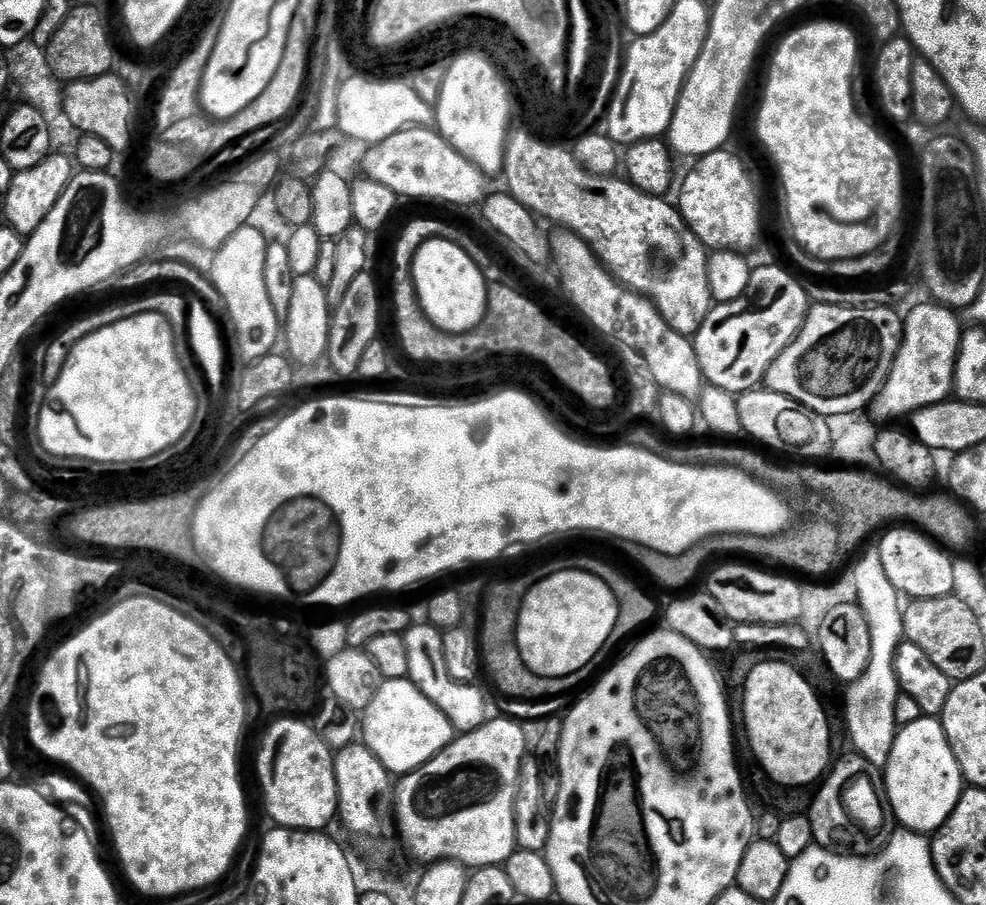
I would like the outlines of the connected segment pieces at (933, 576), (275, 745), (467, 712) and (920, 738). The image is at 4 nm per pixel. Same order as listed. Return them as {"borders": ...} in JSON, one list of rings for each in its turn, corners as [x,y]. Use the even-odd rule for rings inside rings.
{"borders":[[[[893,526],[887,529],[879,540],[878,551],[882,558],[882,567],[886,570],[890,582],[894,582],[901,597],[921,600],[953,595],[955,590],[953,557],[929,540],[924,533],[917,532],[911,526]]],[[[280,718],[275,721],[276,724],[264,736],[264,741],[260,744],[260,757],[256,760],[256,772],[260,775],[260,788],[264,791],[264,804],[268,807],[268,816],[273,821],[273,825],[282,828],[299,828],[301,832],[315,832],[317,830],[327,829],[327,824],[337,819],[338,816],[338,790],[336,789],[336,775],[334,774],[334,759],[333,749],[326,746],[326,742],[316,733],[315,727],[311,723],[305,722],[300,718]]],[[[427,622],[413,623],[412,627],[403,633],[406,651],[410,657],[408,679],[414,686],[418,686],[418,690],[422,690],[422,694],[426,694],[426,698],[430,698],[430,702],[434,702],[434,706],[438,706],[438,710],[442,710],[442,714],[446,714],[457,733],[472,732],[489,719],[488,704],[484,701],[483,694],[476,689],[475,683],[463,684],[450,678],[450,669],[446,667],[446,657],[442,651],[443,637],[444,632],[441,629]]],[[[921,715],[918,722],[910,722],[910,726],[897,731],[890,758],[882,771],[895,823],[909,832],[939,832],[958,806],[960,793],[966,788],[958,758],[954,758],[954,750],[946,738],[943,723],[926,715]]]]}

